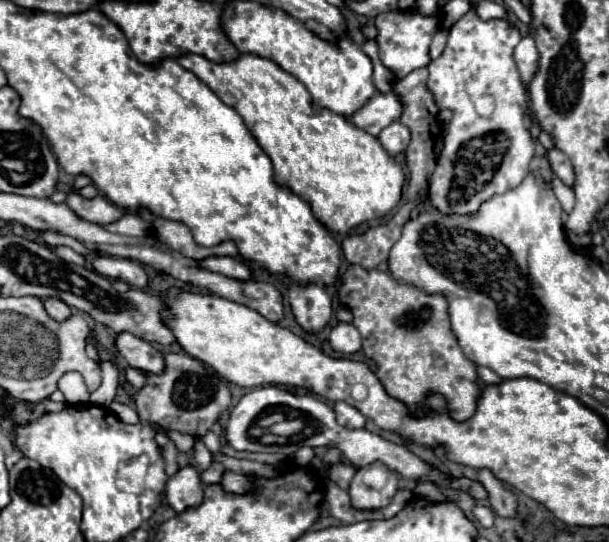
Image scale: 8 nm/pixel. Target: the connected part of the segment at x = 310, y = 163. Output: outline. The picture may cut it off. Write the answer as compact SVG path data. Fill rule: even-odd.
M183 53L177 57L177 63L195 73L213 93L217 93L217 97L225 105L231 105L243 117L247 129L253 133L253 137L273 163L275 183L307 201L313 215L329 231L347 235L353 227L365 221L385 217L401 201L405 175L395 159L381 147L377 137L357 129L347 117L315 105L305 85L291 73L283 71L275 61L253 53L239 53L239 57L233 61L215 63L203 55Z

